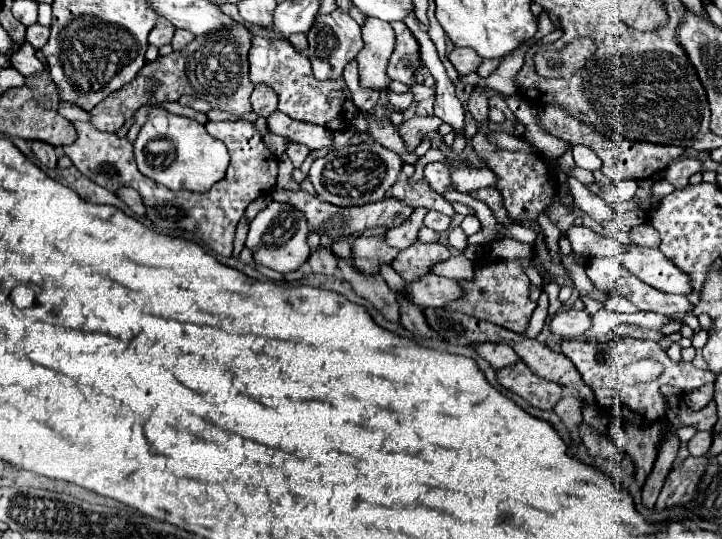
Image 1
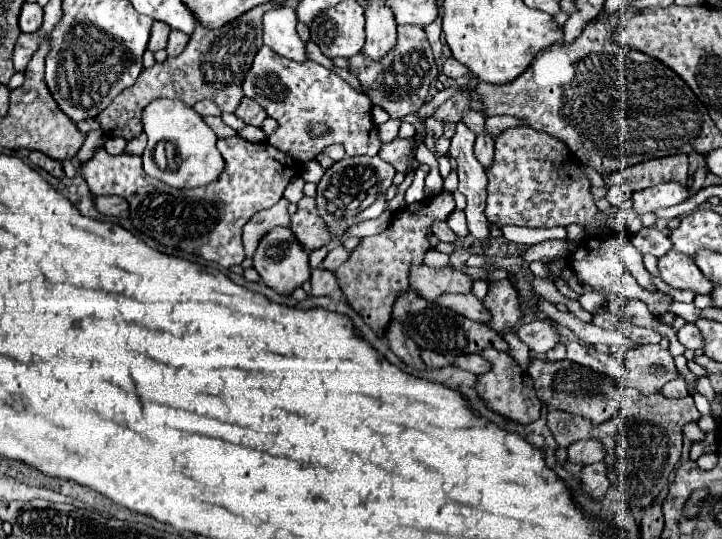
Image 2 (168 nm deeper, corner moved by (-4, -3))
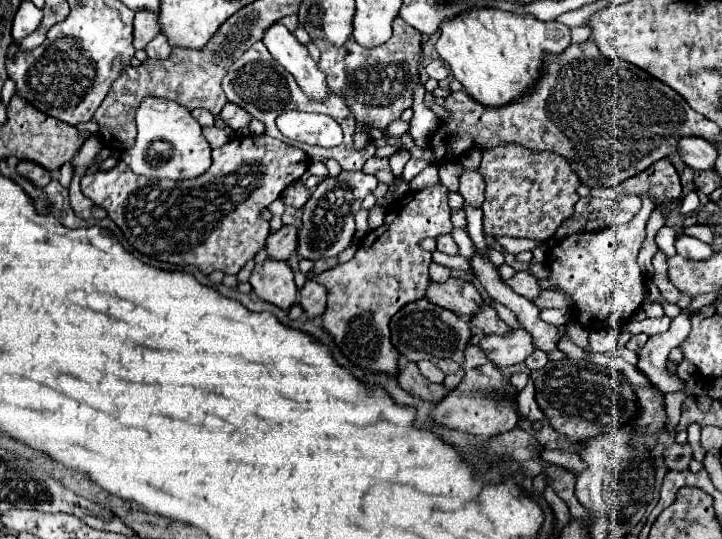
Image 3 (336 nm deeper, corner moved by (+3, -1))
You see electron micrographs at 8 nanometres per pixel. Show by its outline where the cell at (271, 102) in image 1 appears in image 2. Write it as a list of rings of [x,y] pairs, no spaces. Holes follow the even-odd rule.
[[[242,98],[240,106],[234,112],[240,120],[244,120],[244,124],[250,126],[260,126],[262,120],[266,118],[266,112],[262,110],[262,106],[258,106],[258,102],[250,102],[248,98]]]

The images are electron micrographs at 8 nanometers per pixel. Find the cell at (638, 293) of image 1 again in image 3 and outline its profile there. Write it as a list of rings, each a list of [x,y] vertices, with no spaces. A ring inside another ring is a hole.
[[[641,194],[639,198],[643,204],[631,222],[599,232],[579,232],[567,236],[549,252],[551,278],[541,280],[541,288],[553,288],[571,294],[573,308],[577,310],[575,320],[585,328],[593,330],[593,326],[603,324],[603,320],[609,320],[613,314],[625,322],[641,306],[643,276],[637,266],[637,254],[645,240],[645,226],[657,206],[657,200],[647,194]]]

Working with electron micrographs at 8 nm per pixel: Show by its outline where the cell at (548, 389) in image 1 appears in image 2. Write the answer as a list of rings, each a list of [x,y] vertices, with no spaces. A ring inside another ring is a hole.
[[[486,348],[480,352],[480,356],[484,360],[488,360],[492,366],[486,374],[478,374],[478,382],[476,382],[476,392],[482,398],[482,402],[486,404],[486,408],[500,414],[502,418],[506,418],[510,422],[518,422],[518,424],[534,422],[540,416],[542,402],[538,400],[536,390],[534,390],[528,374],[522,372],[520,366],[506,352]]]

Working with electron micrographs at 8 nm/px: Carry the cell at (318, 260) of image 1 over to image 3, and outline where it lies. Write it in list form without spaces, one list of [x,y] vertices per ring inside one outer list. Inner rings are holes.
[[[307,280],[305,286],[301,288],[301,298],[299,298],[299,304],[305,310],[305,314],[309,318],[321,316],[325,312],[325,300],[327,300],[327,290],[319,282]]]

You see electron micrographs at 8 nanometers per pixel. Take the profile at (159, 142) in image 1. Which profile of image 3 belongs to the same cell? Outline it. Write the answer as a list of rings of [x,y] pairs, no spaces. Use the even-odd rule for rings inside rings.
[[[143,98],[137,108],[137,142],[133,148],[123,152],[123,162],[141,176],[147,178],[169,178],[169,180],[191,180],[201,176],[211,166],[211,146],[201,134],[199,122],[187,108],[163,98]]]

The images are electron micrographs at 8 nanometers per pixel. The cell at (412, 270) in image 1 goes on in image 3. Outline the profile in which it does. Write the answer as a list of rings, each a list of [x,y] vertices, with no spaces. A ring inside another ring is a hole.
[[[449,278],[445,282],[429,282],[425,298],[437,306],[457,312],[461,318],[469,318],[483,304],[475,286],[463,278]]]

